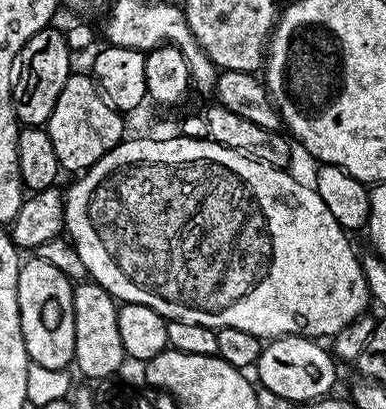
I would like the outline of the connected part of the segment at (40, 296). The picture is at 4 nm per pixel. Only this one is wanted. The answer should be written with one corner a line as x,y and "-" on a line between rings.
37,257
21,264
18,269
18,304
20,305
20,329
24,333
24,345
31,363
44,365
44,369
66,369
74,362
76,349
76,321
74,320
75,284
56,265

